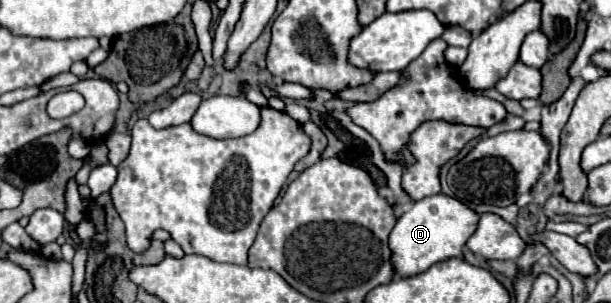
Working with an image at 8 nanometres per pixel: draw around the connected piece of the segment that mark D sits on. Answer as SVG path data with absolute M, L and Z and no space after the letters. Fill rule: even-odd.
M444 193L440 195L430 195L426 199L420 199L412 205L410 211L406 211L396 227L390 233L390 249L394 255L394 267L396 275L408 277L408 275L418 275L426 271L430 265L450 259L450 257L460 257L462 247L466 245L468 237L476 231L480 215L472 211L464 201L456 197L448 197Z

